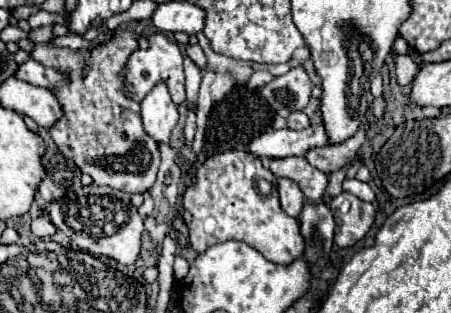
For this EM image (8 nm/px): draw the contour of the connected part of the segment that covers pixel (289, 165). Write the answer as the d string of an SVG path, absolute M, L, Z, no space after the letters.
M301 157L269 161L269 169L275 173L275 177L287 177L295 181L309 201L321 199L329 185L329 177L323 171L307 165L307 161L303 161Z

